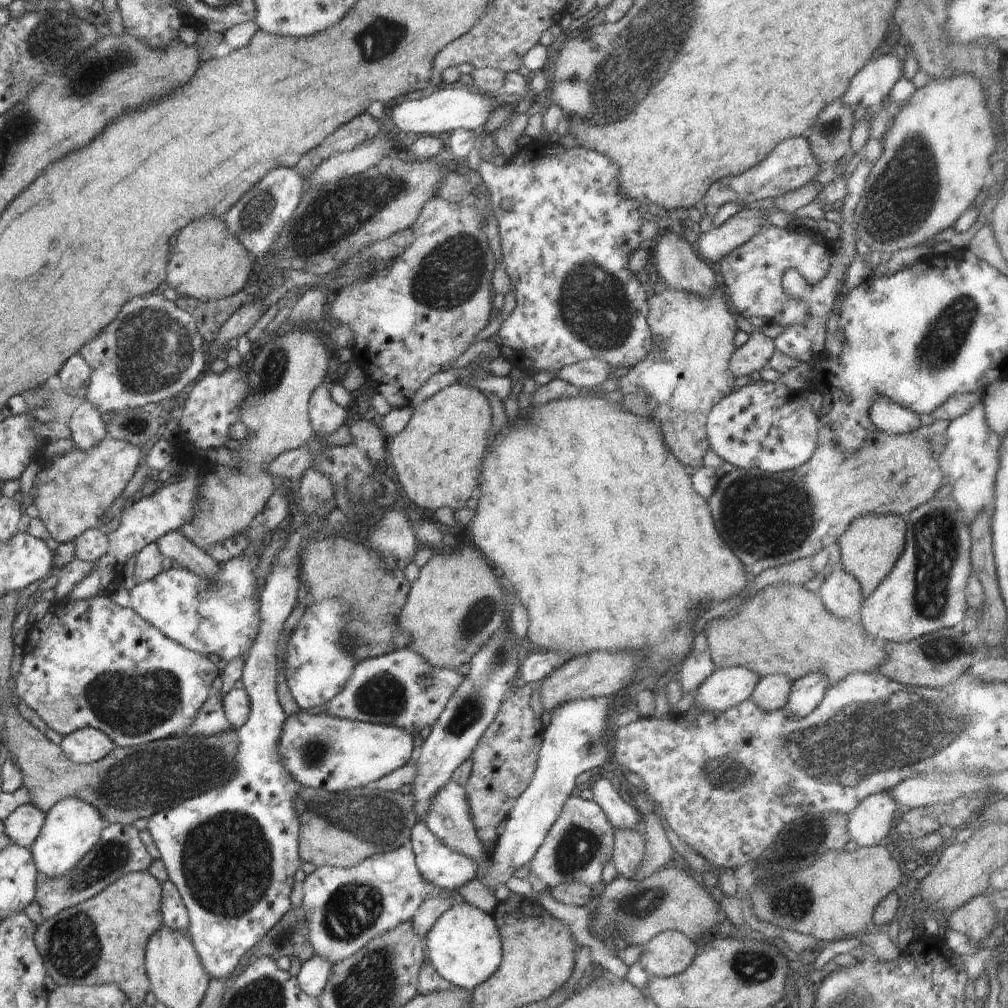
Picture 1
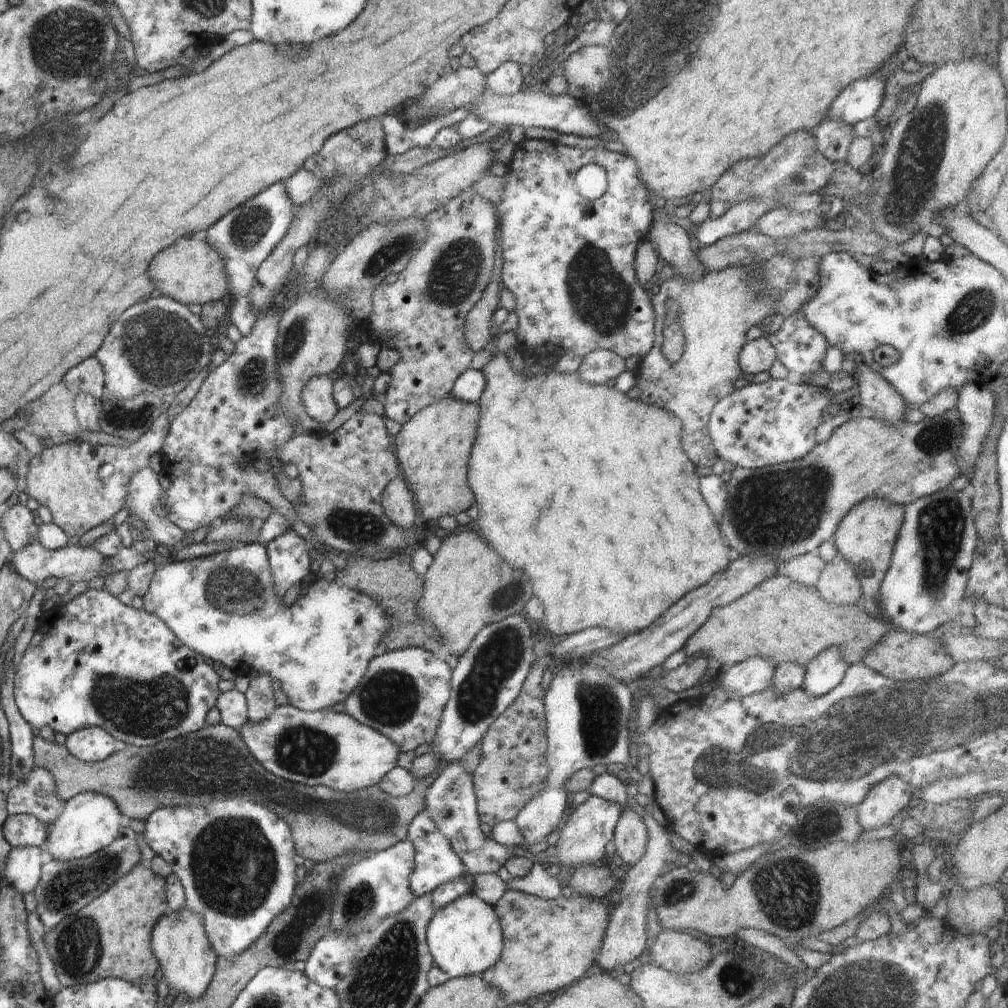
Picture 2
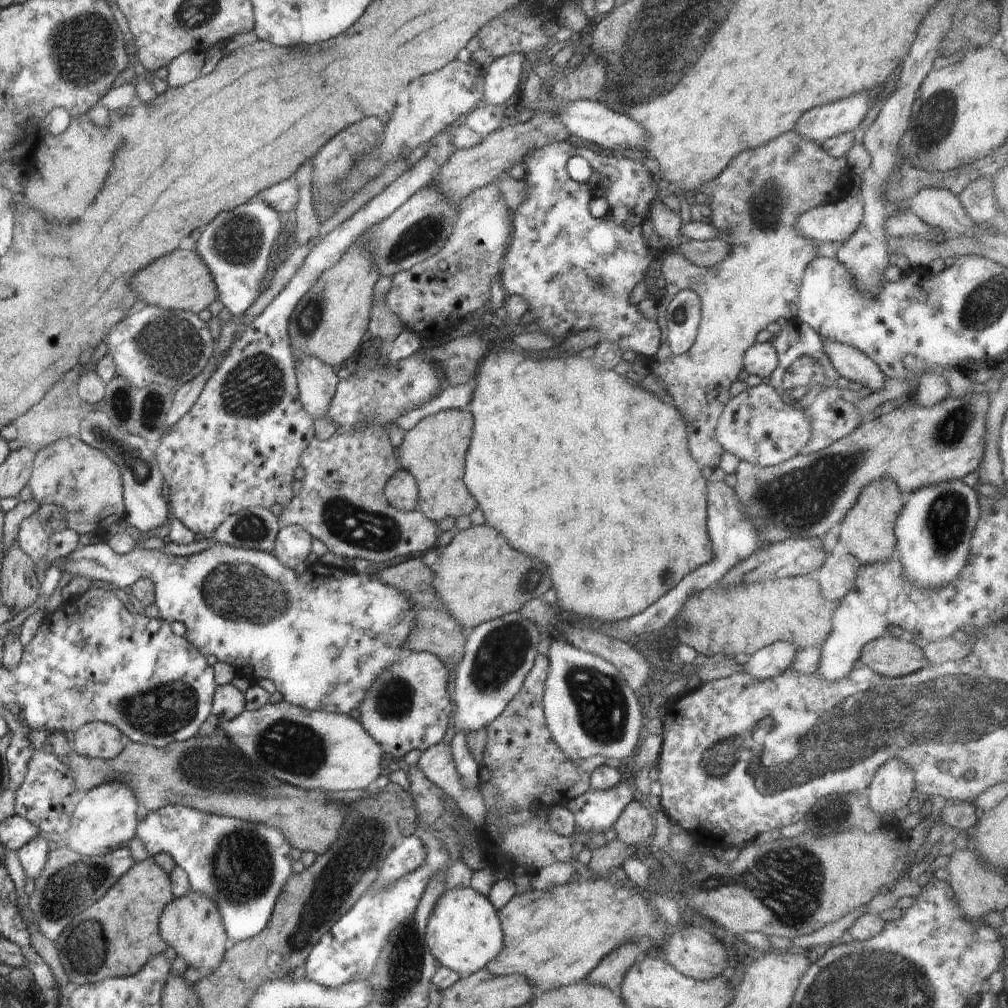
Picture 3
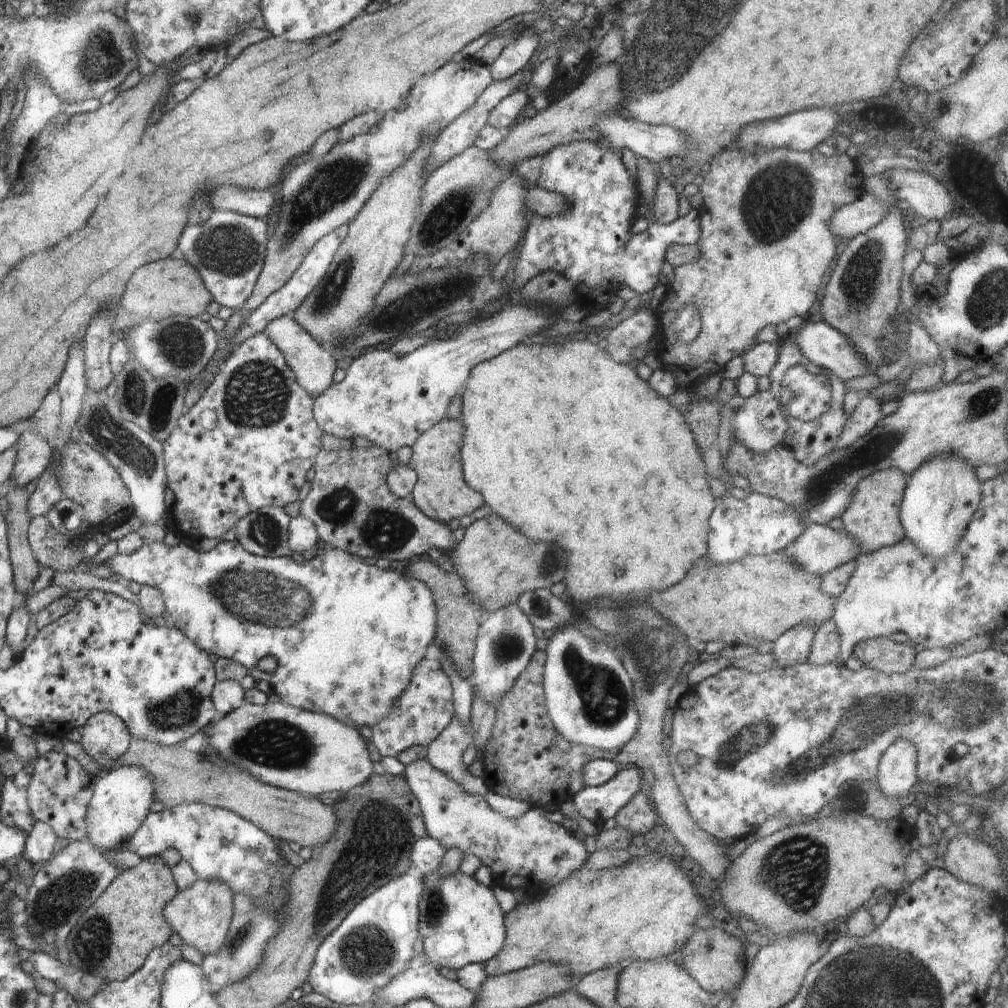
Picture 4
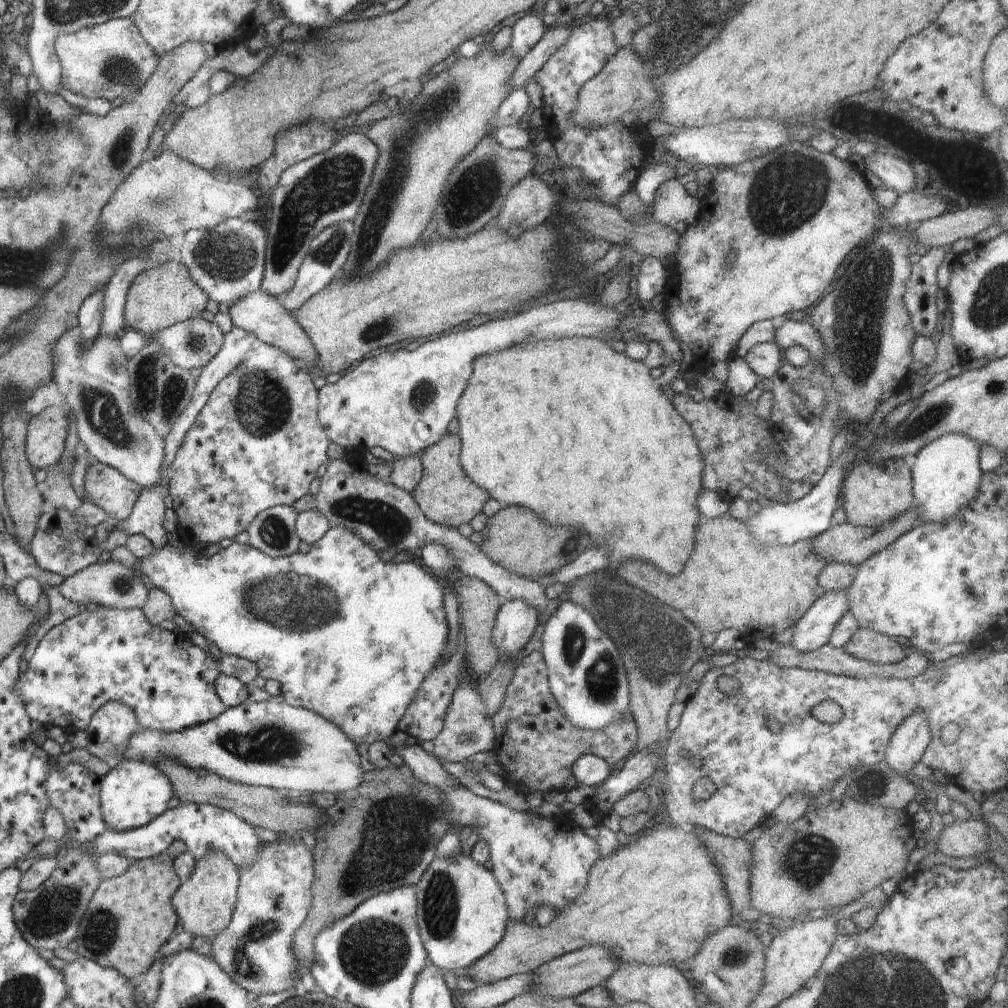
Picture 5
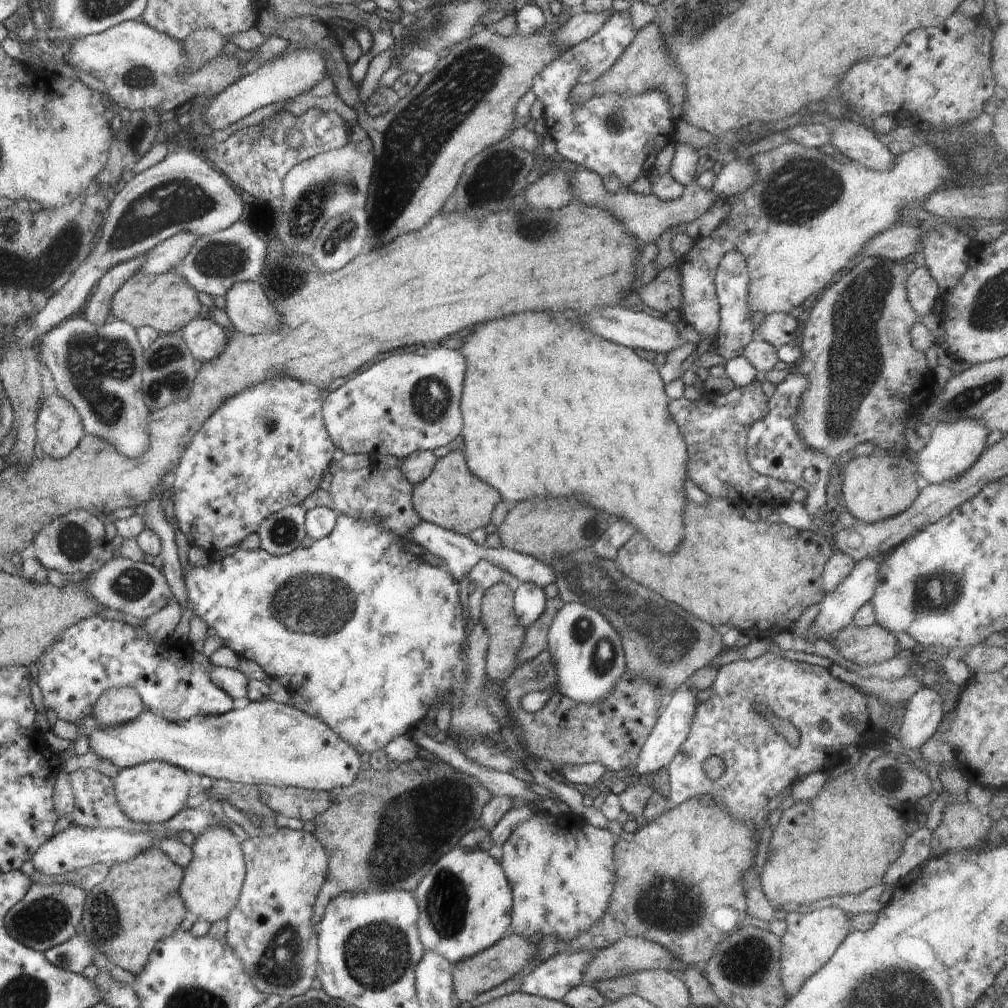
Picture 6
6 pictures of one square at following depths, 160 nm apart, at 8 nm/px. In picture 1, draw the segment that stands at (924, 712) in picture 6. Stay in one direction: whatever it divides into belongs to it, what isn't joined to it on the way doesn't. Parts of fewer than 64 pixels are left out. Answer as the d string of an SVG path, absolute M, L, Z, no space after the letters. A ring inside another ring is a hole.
M890 791L867 796L849 815L847 829L851 841L858 847L871 847L882 842L897 824L898 808Z

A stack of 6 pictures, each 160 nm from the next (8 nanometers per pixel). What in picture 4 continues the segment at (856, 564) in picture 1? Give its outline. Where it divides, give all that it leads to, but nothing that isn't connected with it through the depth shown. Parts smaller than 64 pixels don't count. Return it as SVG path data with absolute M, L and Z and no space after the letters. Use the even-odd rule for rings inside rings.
M896 467L876 471L857 484L841 519L844 532L859 544L862 552L891 547L905 538L899 510L906 485L906 475Z

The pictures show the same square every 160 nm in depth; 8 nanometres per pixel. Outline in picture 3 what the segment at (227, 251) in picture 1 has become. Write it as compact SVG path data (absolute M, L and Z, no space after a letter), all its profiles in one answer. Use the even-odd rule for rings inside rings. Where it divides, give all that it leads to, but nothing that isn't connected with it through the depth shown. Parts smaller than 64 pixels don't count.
M175 249L169 255L161 256L160 260L156 259L150 268L144 268L138 272L138 276L134 276L133 291L138 293L141 305L188 311L197 315L217 300L219 293L206 263L194 249Z

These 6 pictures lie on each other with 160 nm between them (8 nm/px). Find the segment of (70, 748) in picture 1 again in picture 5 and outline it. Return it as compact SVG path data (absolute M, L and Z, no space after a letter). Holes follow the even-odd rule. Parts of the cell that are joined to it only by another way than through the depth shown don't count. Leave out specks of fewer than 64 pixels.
M110 701L92 716L87 732L87 749L110 766L117 766L125 756L130 738L140 730L137 713L130 705Z

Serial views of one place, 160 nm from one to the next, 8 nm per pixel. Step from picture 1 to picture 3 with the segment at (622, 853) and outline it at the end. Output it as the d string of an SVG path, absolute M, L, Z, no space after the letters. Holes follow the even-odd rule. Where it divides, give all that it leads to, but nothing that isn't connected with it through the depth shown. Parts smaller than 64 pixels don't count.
M637 797L626 805L613 828L616 830L617 839L628 846L649 845L655 834L653 811L646 802Z

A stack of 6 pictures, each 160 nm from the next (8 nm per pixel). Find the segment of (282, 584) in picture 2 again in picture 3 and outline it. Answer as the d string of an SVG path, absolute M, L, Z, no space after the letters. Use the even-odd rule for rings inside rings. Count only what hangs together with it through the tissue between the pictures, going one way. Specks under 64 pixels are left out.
M284 524L277 534L272 554L280 564L295 570L310 554L312 537L298 525Z

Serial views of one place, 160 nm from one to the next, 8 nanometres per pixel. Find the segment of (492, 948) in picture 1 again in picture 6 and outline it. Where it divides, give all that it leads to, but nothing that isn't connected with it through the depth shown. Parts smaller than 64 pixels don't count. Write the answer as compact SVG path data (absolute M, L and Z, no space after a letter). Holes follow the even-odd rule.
M456 846L443 854L414 890L420 911L417 927L419 939L426 951L437 952L452 965L470 958L496 944L507 932L511 923L513 896L511 886L496 861L487 851Z

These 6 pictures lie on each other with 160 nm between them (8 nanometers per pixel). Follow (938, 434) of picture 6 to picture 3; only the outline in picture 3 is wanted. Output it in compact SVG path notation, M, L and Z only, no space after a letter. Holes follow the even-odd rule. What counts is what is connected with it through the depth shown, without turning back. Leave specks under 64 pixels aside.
M961 479L920 487L906 497L895 522L895 535L897 538L896 553L908 583L924 591L929 590L930 587L948 584L960 574L970 556L971 538L982 513L978 499L977 489L966 485Z

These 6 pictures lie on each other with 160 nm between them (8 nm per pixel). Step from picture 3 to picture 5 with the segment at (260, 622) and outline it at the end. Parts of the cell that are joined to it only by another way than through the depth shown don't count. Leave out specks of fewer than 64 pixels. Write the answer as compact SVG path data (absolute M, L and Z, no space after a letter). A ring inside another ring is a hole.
M330 527L328 532L321 536L320 540L317 540L305 554L298 551L290 556L278 558L235 540L225 543L223 549L210 557L196 556L190 546L185 547L184 552L179 552L176 547L169 544L159 551L155 550L149 557L141 559L140 572L146 575L156 587L170 595L175 612L188 621L195 632L202 635L207 643L214 642L224 655L239 656L256 663L262 678L266 680L274 678L276 682L280 682L281 693L286 703L323 716L341 729L356 746L362 743L371 745L376 741L386 742L391 734L394 734L398 722L415 699L422 681L436 667L440 656L445 654L449 626L444 610L442 581L426 573L424 568L413 561L397 564L393 561L385 562L371 544L366 544L347 528Z

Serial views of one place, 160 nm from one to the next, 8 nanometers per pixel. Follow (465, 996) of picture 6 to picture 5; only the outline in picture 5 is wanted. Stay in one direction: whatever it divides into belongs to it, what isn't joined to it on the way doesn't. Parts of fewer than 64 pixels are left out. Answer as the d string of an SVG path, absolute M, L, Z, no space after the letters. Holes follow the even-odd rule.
M672 820L660 821L659 823L651 823L643 832L635 836L634 840L626 845L619 846L612 854L605 857L600 857L590 869L587 885L584 889L584 894L579 896L572 904L569 904L564 911L560 911L557 917L545 927L536 924L526 924L524 921L508 919L505 935L502 940L488 954L481 956L475 963L472 963L464 972L470 978L471 984L486 984L493 983L514 974L520 974L537 970L540 965L550 962L552 959L562 956L564 953L569 953L584 947L592 945L602 945L608 947L622 962L636 961L638 964L661 965L661 964L677 964L676 967L686 966L693 956L698 954L698 951L703 947L706 939L726 925L737 922L735 912L731 907L729 894L725 889L725 882L720 875L719 868L715 865L713 856L708 850L708 847L699 839L698 830L694 828L685 828L682 823L673 823Z

